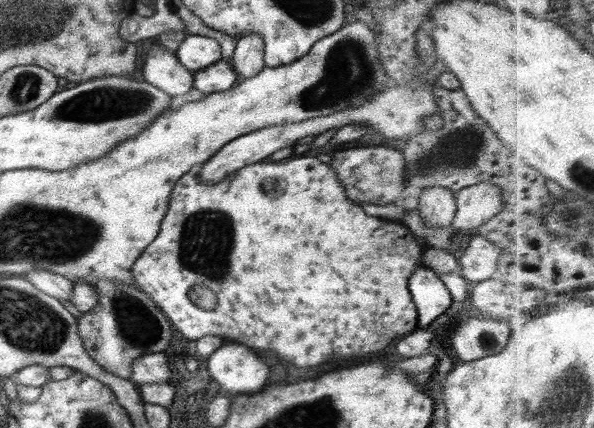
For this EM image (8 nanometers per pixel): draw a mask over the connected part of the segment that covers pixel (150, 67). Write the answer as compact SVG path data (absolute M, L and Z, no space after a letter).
M160 44L150 49L141 72L141 80L172 97L182 96L194 89L193 74L180 64L174 53Z

